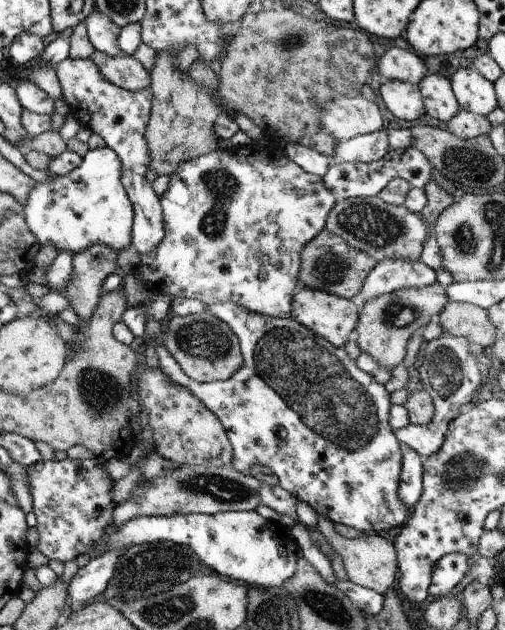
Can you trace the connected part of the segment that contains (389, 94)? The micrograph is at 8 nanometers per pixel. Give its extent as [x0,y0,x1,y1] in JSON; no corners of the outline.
[380,80,425,121]

